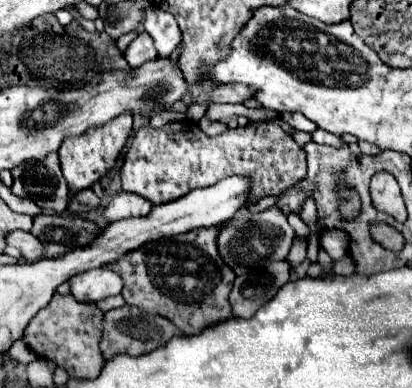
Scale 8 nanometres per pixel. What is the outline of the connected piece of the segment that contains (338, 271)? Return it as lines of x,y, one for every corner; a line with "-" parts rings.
347,255
343,259
335,261
333,270
336,275
350,276
355,270
354,261

